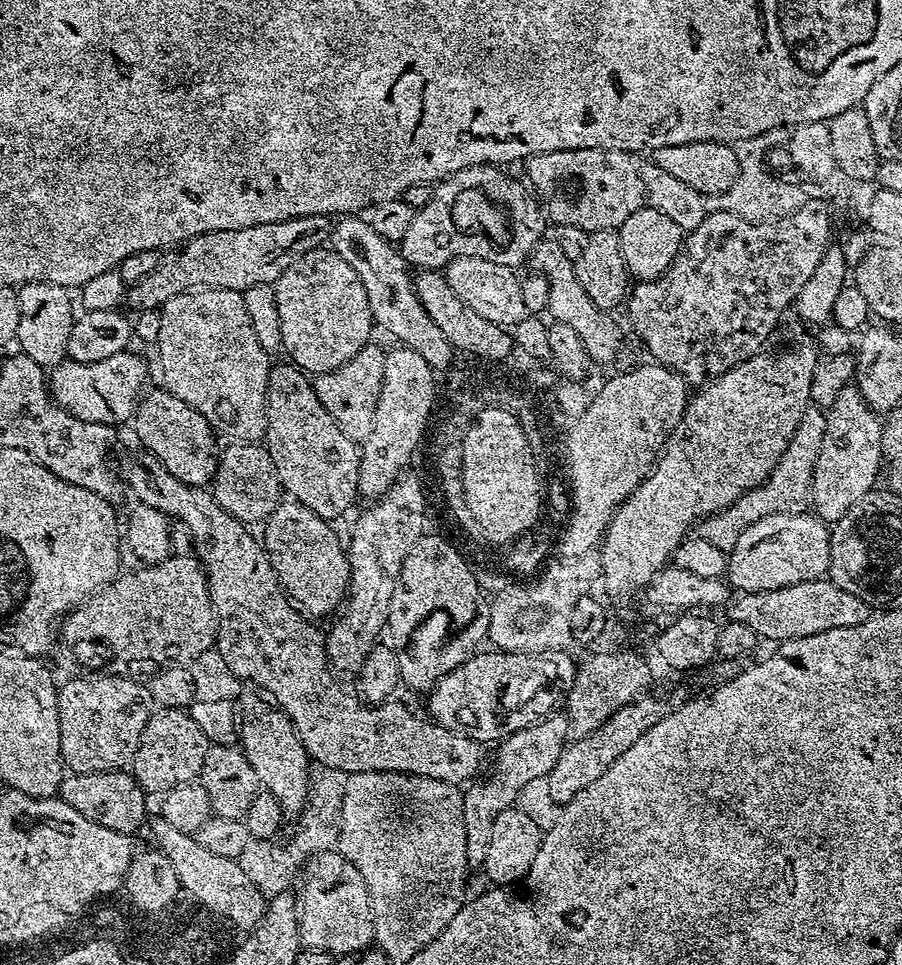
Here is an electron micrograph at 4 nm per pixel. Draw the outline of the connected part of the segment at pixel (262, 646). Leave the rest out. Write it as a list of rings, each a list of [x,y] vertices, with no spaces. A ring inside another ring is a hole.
[[[246,537],[244,548],[228,549],[215,538],[191,538],[190,544],[196,547],[195,555],[208,577],[208,593],[216,611],[214,647],[237,681],[257,684],[272,696],[271,703],[287,716],[308,751],[309,761],[317,760],[333,768],[331,771],[336,774],[403,772],[423,776],[425,780],[443,780],[453,786],[467,785],[481,775],[484,748],[468,737],[471,735],[457,734],[432,722],[424,725],[408,708],[401,710],[400,720],[396,716],[379,716],[373,705],[365,704],[353,689],[352,693],[336,681],[325,633],[320,633],[293,603],[269,560],[260,555],[249,562],[248,568],[236,568],[240,560],[261,551],[257,537]],[[225,553],[232,568],[216,572],[216,559]]]

